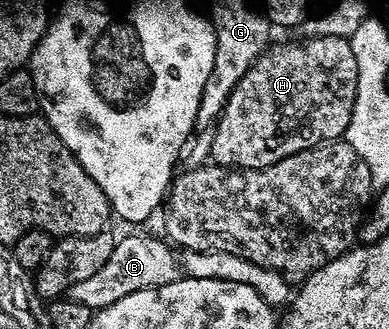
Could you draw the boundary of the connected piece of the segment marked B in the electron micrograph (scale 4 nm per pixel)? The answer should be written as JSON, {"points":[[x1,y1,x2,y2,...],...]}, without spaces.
{"points":[[128,236,125,240,117,239,106,266,102,266,102,270,96,271,92,277,85,278,82,282,74,282,74,286,70,286,67,290,67,299,82,302,82,306,99,310,118,302,118,298,126,298,126,294,166,286,180,279,181,257,171,243,161,240,154,240,150,236]]}

